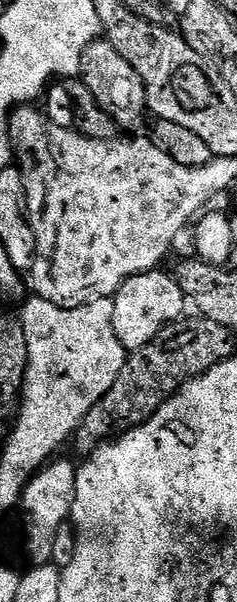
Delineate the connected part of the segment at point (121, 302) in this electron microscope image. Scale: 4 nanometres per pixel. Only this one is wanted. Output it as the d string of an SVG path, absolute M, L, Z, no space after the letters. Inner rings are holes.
M163 269L146 271L140 275L134 275L124 281L119 286L114 296L113 305L113 329L121 341L121 345L126 347L128 352L139 351L161 329L167 324L176 322L184 318L183 302L185 296L183 290L179 287L179 282L175 280L174 274L163 272Z

